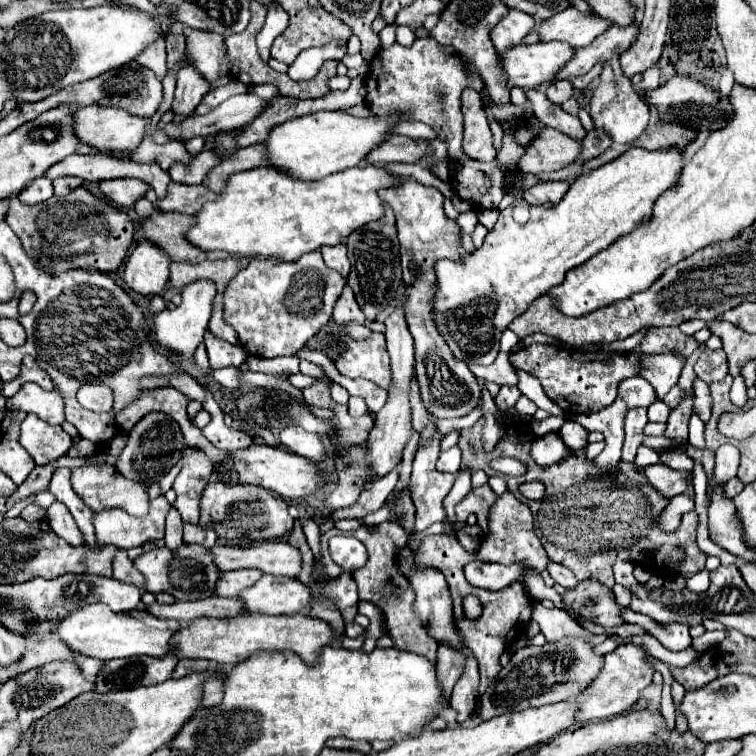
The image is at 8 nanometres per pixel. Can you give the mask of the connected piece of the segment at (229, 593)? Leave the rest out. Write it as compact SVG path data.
M239 569L239 571L227 571L221 575L221 581L215 585L217 597L237 597L243 589L257 583L257 579L263 573L257 569Z

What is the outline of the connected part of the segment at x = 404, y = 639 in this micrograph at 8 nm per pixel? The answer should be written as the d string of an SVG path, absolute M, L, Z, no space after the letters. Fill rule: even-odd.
M383 521L375 527L371 527L371 529L361 527L357 531L351 531L349 535L357 537L367 547L367 553L369 553L367 565L357 569L355 575L353 575L355 583L357 583L357 589L359 589L359 599L371 601L383 611L383 615L387 617L387 633L393 639L397 649L419 653L419 655L423 655L423 657L427 657L429 661L435 663L435 657L437 657L435 641L427 635L427 631L421 629L421 623L413 615L415 593L403 581L403 575L401 575L401 571L397 566L398 551L406 543L406 534L402 527L399 527L393 521Z

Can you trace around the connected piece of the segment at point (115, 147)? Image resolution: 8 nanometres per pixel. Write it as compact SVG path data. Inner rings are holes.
M89 105L89 107L75 109L71 119L73 119L71 127L77 139L95 147L97 151L113 151L113 153L135 151L145 137L145 125L147 125L147 119L129 115L125 109L113 109L113 107L101 107L101 105Z

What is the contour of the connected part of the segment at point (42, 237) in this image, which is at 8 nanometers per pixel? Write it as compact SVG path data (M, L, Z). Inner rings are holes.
M77 187L73 193L69 193L69 197L51 197L49 201L37 203L33 207L21 203L17 197L11 197L5 221L15 231L15 235L21 239L25 253L33 257L35 263L49 275L57 275L57 273L79 269L79 267L81 269L93 267L93 269L107 271L107 273L115 271L123 263L127 249L133 243L133 219L127 213L113 209L105 201L99 201L85 187Z

